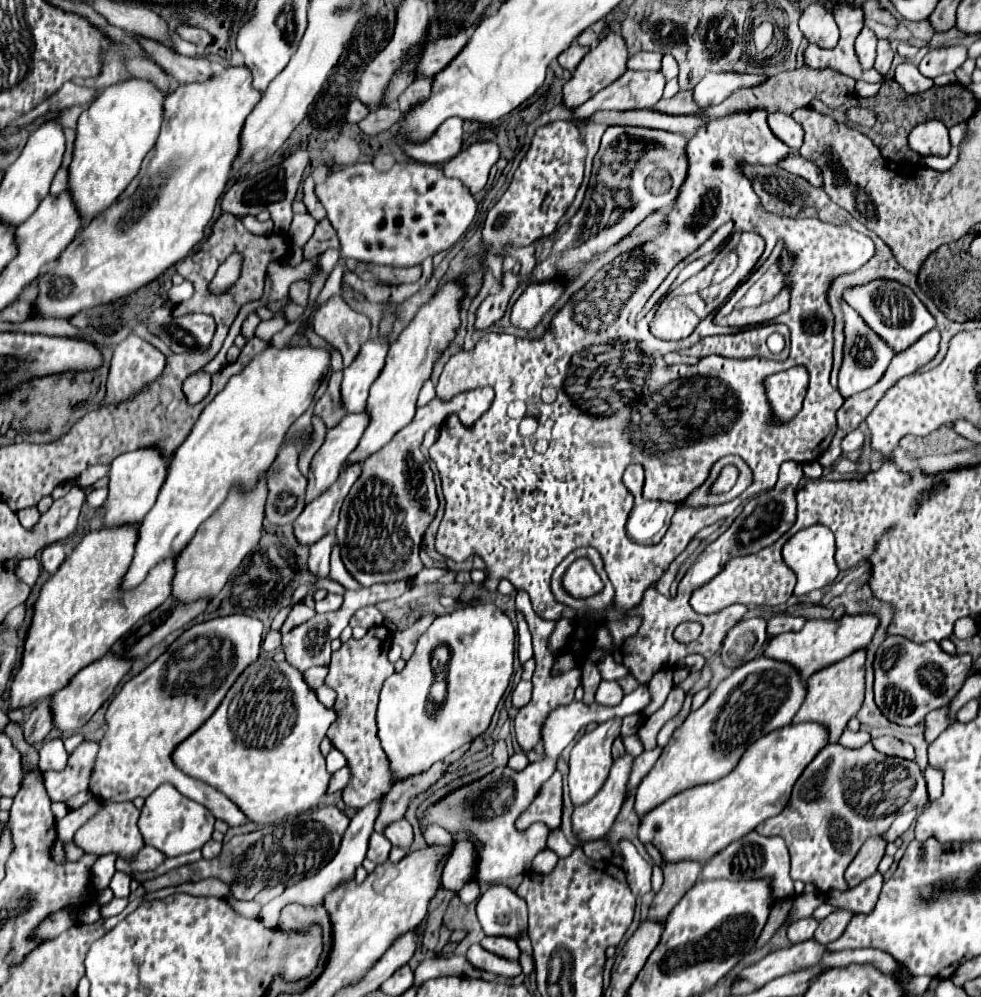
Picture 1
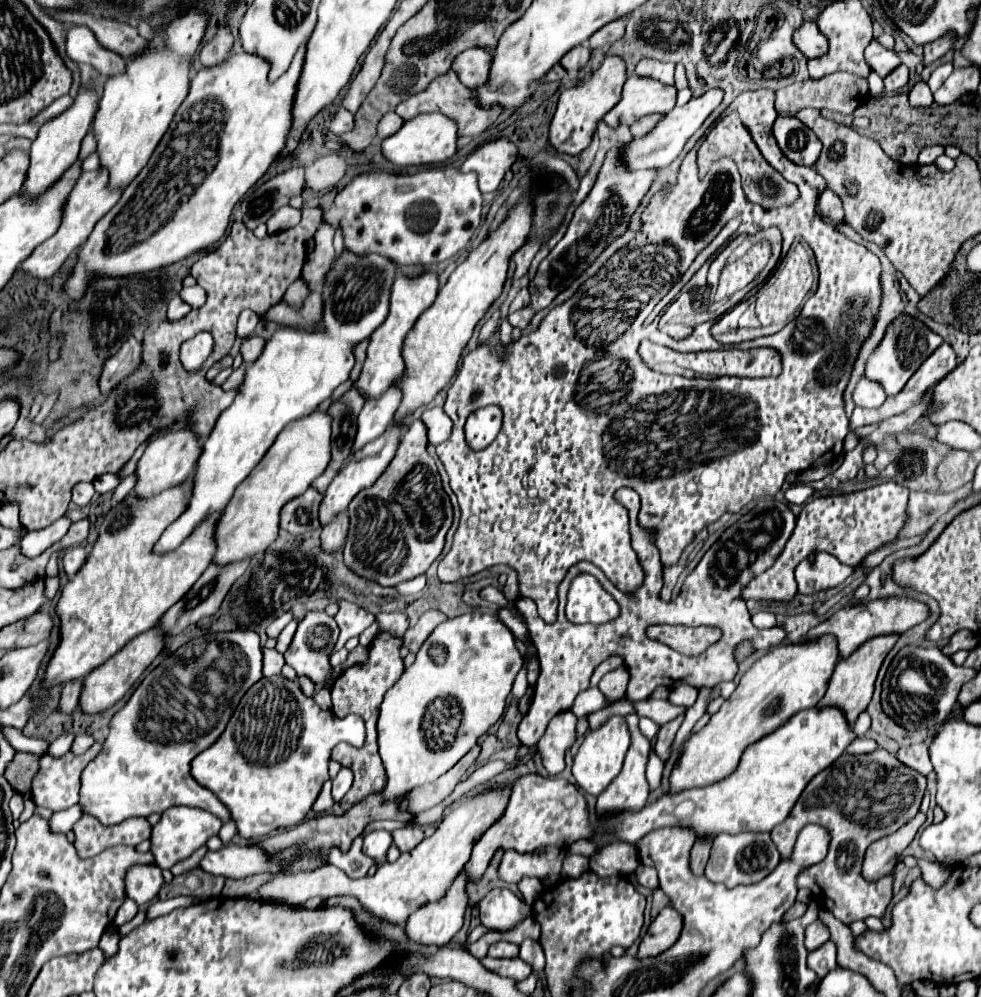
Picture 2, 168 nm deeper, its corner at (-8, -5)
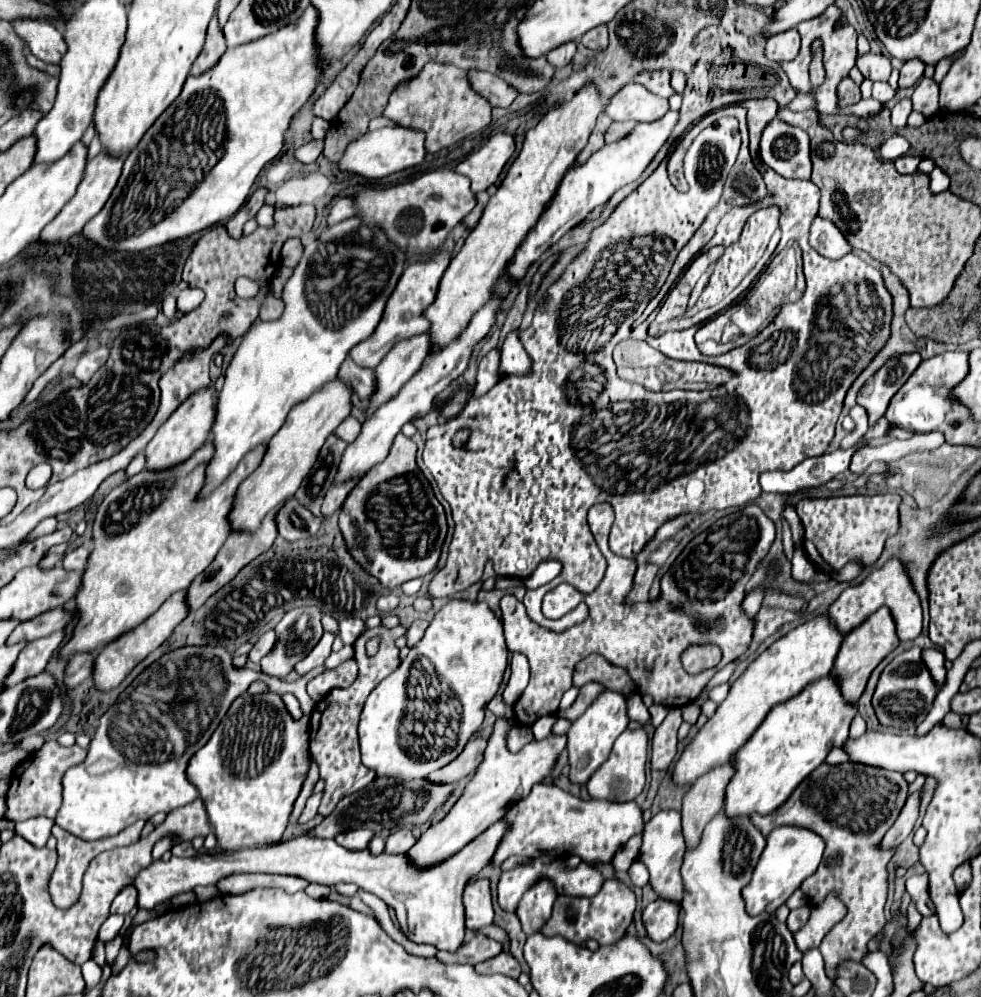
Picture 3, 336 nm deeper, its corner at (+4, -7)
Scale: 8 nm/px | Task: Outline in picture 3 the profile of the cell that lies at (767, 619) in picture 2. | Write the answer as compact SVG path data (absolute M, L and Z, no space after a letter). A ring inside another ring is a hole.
M756 589L756 591L752 591L744 601L742 601L742 611L750 617L750 619L754 619L756 615L758 615L758 611L760 611L760 603L762 603L762 597L764 597L764 591L762 589Z

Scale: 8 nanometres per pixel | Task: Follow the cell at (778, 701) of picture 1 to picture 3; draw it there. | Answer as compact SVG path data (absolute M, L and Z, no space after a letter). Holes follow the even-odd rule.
M820 615L792 629L788 635L780 637L764 653L760 653L754 661L750 661L744 673L730 685L728 697L718 705L716 713L684 747L680 759L674 765L672 781L676 785L692 785L694 779L702 777L706 771L710 771L710 767L726 763L730 755L734 755L760 727L772 707L796 697L806 689L806 685L830 673L842 639L844 637L834 627L834 623L830 623L826 615Z

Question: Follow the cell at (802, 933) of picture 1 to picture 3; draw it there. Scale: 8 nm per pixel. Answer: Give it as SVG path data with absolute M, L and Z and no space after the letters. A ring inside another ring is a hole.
M828 895L824 899L824 903L816 905L812 909L812 917L810 921L794 933L794 939L796 939L796 945L802 953L806 953L808 949L816 949L820 947L824 935L830 931L830 927L834 923L838 923L846 913L846 907L842 905L840 899L836 899L834 895Z

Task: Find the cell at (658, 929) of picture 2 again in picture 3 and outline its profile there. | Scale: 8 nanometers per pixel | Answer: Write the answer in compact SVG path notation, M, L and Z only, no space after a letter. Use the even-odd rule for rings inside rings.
M656 899L654 903L650 903L644 909L644 927L648 937L654 943L662 943L666 941L678 927L678 911L680 907L672 901L664 901L664 899Z

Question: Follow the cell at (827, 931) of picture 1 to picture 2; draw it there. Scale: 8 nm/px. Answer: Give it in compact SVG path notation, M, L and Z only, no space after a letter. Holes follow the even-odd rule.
M828 941L828 945L822 945L822 949L816 949L808 953L808 965L810 969L822 979L830 969L836 967L836 957L834 957L834 943Z

